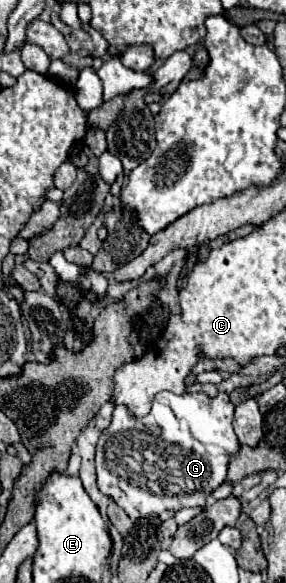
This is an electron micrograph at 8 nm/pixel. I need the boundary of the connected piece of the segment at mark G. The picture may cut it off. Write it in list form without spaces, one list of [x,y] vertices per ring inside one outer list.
[[[162,391],[158,393],[152,402],[152,407],[148,415],[144,417],[134,417],[130,415],[130,411],[126,411],[126,407],[116,407],[114,409],[114,417],[112,423],[106,431],[102,431],[100,441],[96,445],[96,473],[98,473],[98,489],[112,497],[132,519],[140,519],[140,517],[150,517],[150,515],[160,515],[162,511],[180,511],[184,507],[206,507],[208,505],[208,497],[214,489],[218,489],[224,481],[226,481],[226,471],[228,471],[228,463],[230,457],[234,453],[240,451],[240,441],[232,429],[232,415],[234,415],[234,405],[230,403],[226,393],[218,393],[216,397],[208,397],[206,393],[182,393],[175,395],[170,391]]]

